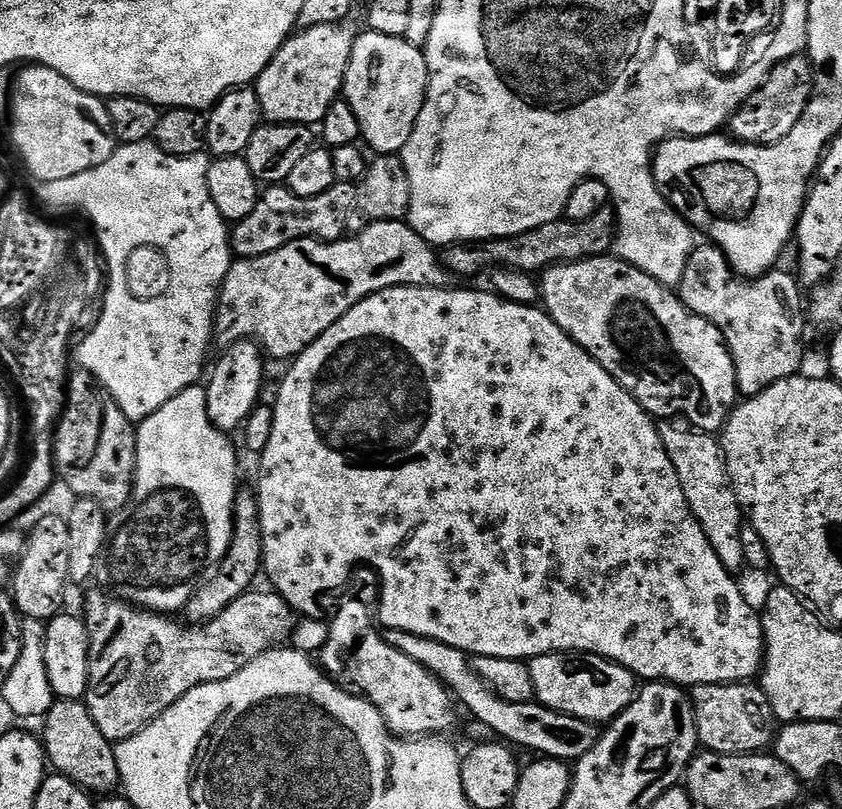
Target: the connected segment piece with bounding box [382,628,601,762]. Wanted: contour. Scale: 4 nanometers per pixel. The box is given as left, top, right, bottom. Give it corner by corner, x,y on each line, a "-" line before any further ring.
384,628
382,637
386,643
394,646
394,650
402,650
402,654
406,654
406,658
414,658
414,662
418,662
418,666
426,666
426,670
430,670
430,674
434,674
444,683
445,688
458,701
459,707
463,711
465,708
478,723
485,724
496,735
493,737
507,742
517,749
525,748
528,752
536,752
532,754
540,758
575,762
582,759
600,740
601,729
597,725
591,724
589,720
555,712
539,702
531,704
506,702
497,694
492,685
487,684
476,673
468,653
458,650
454,646
446,646
446,642
438,642
434,638
422,638
418,634
410,634
406,630
394,630
393,628

